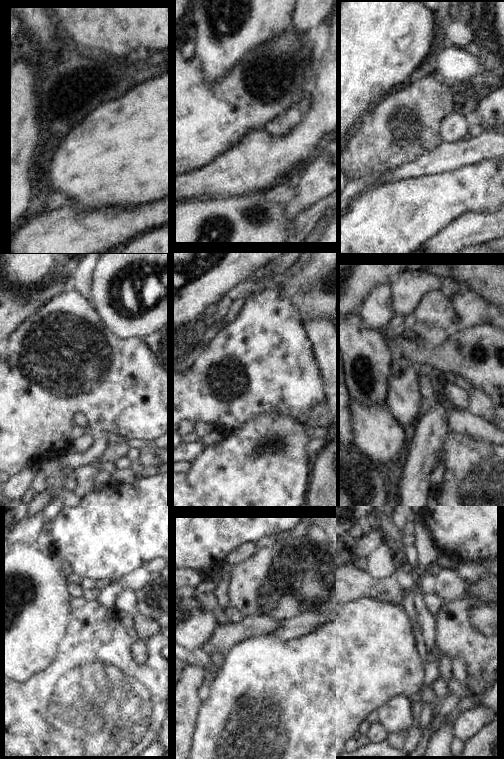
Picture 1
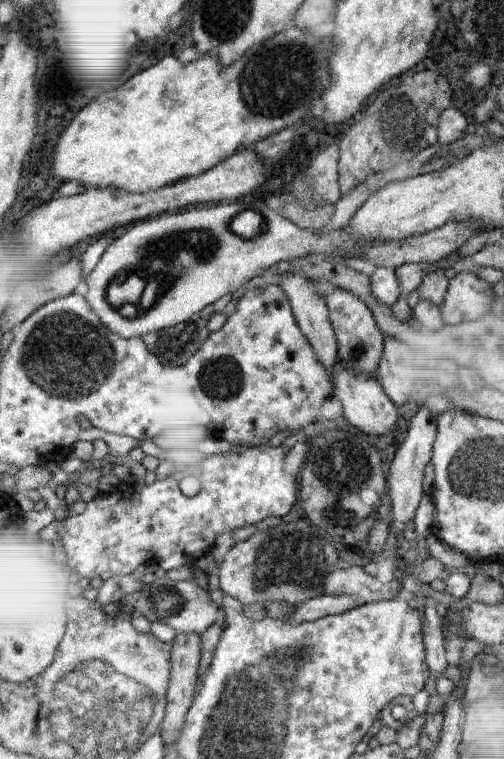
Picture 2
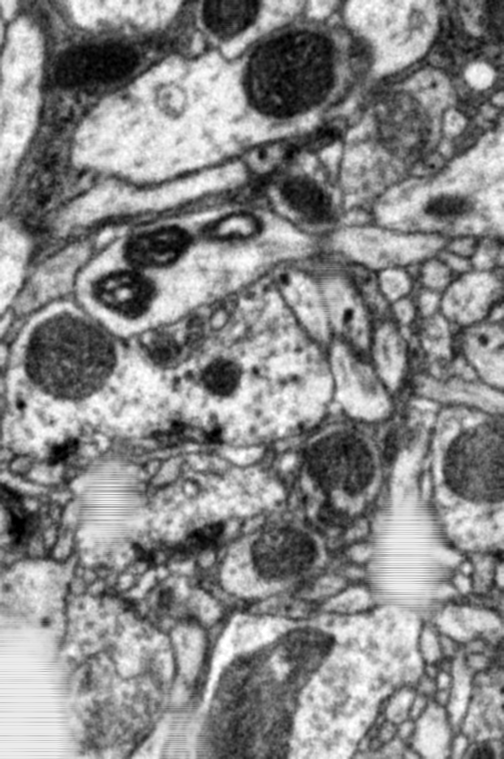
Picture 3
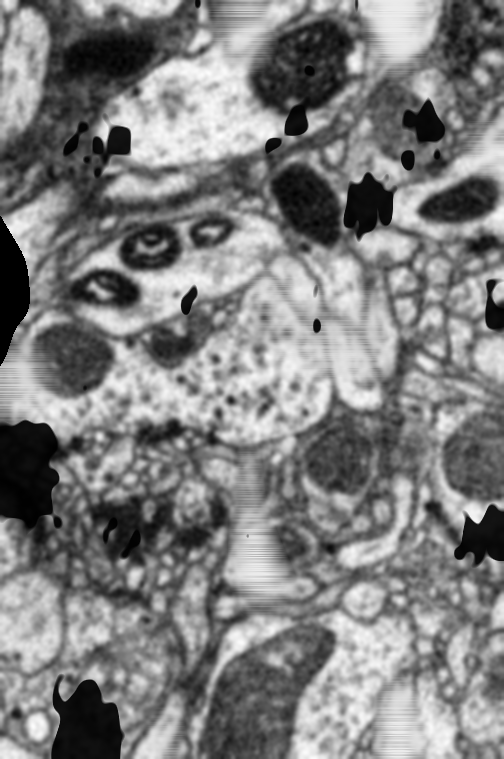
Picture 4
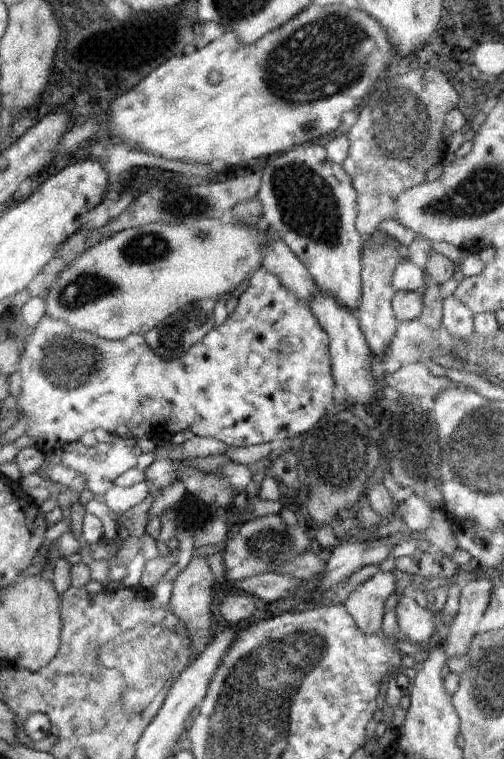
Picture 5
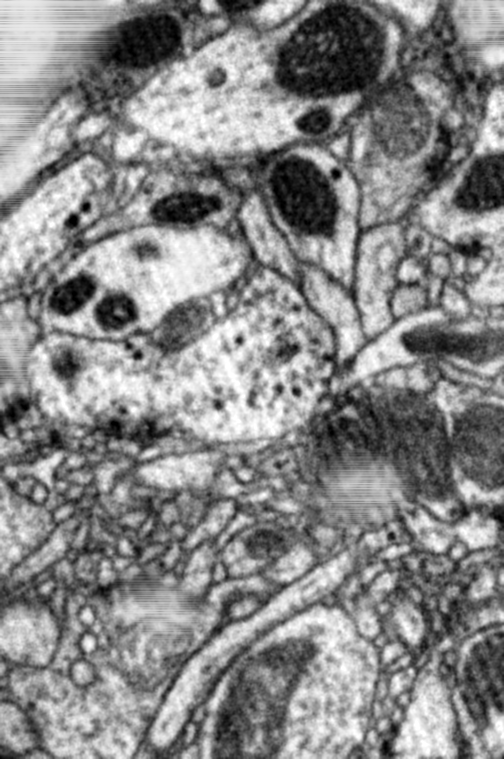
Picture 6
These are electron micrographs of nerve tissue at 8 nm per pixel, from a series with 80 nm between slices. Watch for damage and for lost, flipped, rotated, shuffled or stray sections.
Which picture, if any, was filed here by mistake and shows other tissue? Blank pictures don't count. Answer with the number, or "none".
none

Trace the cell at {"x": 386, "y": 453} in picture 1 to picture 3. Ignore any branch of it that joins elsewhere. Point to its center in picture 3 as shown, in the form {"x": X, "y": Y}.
{"x": 362, "y": 397}

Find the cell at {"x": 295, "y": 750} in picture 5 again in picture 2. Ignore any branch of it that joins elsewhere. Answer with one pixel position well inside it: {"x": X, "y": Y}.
{"x": 285, "y": 704}

